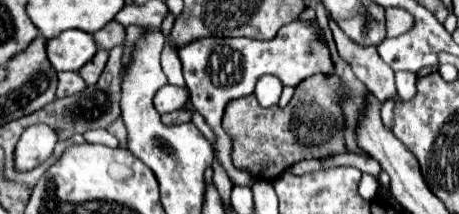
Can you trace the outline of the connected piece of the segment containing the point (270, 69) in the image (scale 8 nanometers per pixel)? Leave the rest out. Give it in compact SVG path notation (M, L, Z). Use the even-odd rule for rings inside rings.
M297 19L281 27L277 35L269 41L255 41L249 37L227 37L227 39L225 37L203 37L203 39L183 45L177 53L183 63L183 75L185 75L185 85L189 87L189 93L191 93L191 103L205 117L205 121L211 125L211 129L217 135L219 161L223 163L229 179L235 185L249 185L249 187L253 187L257 179L249 175L247 171L233 167L233 159L231 159L233 139L229 139L229 135L221 127L225 105L233 99L251 95L255 89L255 83L263 75L275 75L277 79L281 79L285 87L295 87L303 79L315 73L331 75L335 69L329 43L325 41L323 29L319 27L317 19L313 21Z

